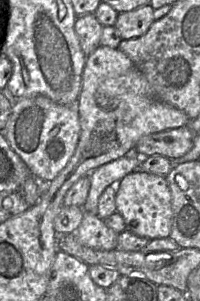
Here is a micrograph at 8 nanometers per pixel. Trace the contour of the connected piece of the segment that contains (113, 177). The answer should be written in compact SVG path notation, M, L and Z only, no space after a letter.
M132 152L94 169L89 175L90 189L82 209L97 215L98 200L105 188L116 185L124 176L136 170L142 161L141 155Z

